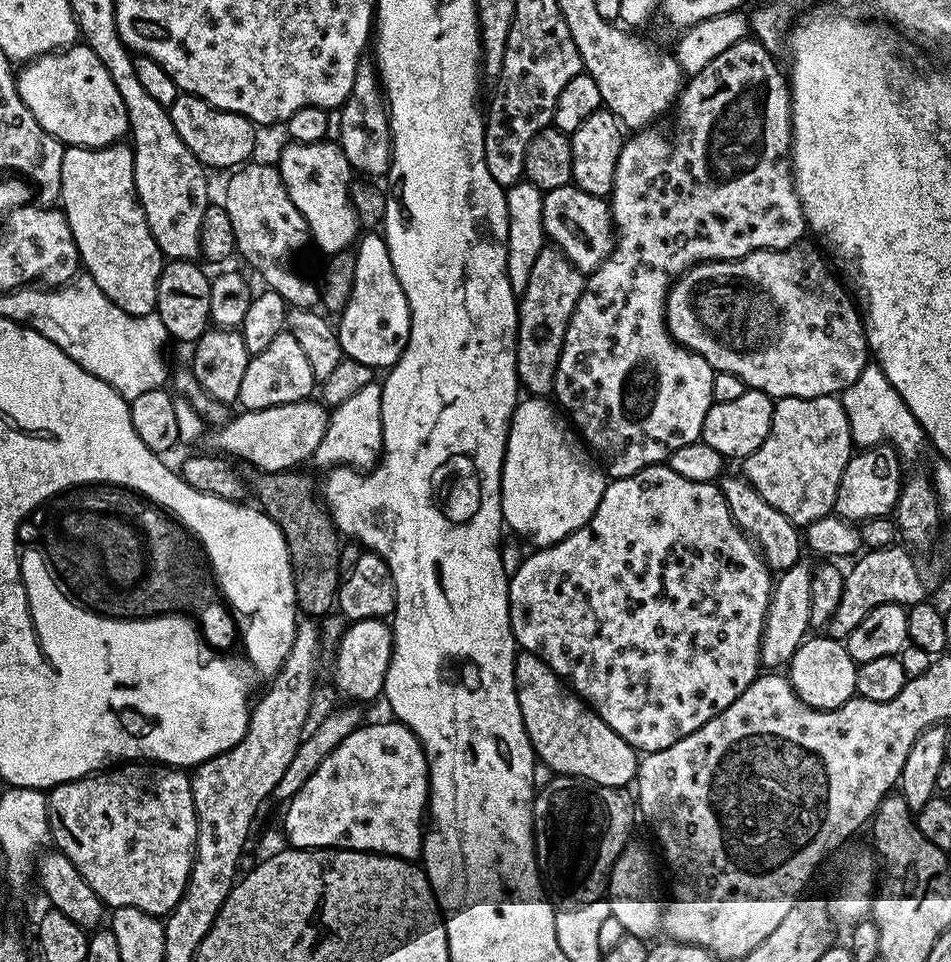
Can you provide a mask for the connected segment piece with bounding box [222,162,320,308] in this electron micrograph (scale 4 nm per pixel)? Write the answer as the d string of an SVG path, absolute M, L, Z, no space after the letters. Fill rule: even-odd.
M248 162L239 170L233 171L224 188L222 206L226 214L230 214L230 223L234 225L234 238L239 259L244 259L262 279L267 287L279 294L289 306L294 308L316 308L320 299L320 284L308 273L308 256L303 252L304 247L309 247L310 233L306 218L290 202L290 194L280 177L279 167L268 164Z

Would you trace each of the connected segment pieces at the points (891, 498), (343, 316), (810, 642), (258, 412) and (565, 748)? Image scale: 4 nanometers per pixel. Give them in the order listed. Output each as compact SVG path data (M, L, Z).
M877 444L857 451L842 470L842 482L838 482L835 515L849 522L873 520L879 516L891 517L899 500L902 473L901 457L891 444Z
M364 235L359 237L354 248L357 270L354 272L353 290L344 311L338 316L340 345L347 359L362 362L373 370L388 370L400 361L408 345L412 315L402 282L398 282L398 274L394 274L388 243L383 235Z
M812 634L798 646L794 658L786 665L786 675L802 702L812 708L837 708L856 696L857 667L850 658L847 643L827 634Z
M309 398L282 406L244 410L239 414L241 416L233 415L227 424L212 432L212 444L216 447L213 449L225 457L245 460L261 473L296 470L303 460L311 461L326 434L330 412L319 399Z
M517 651L514 662L514 678L516 679L516 697L520 713L524 719L524 729L530 738L536 759L550 768L553 774L575 778L581 776L581 781L593 784L610 784L613 788L624 788L631 785L636 778L638 767L637 749L631 748L627 742L602 718L593 708L589 708L565 681L540 656L533 652Z

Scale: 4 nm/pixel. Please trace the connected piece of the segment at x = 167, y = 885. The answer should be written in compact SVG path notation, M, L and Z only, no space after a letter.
M128 762L60 784L47 798L51 843L74 862L78 874L109 909L137 908L157 918L175 910L188 885L196 851L196 811L187 771L155 762Z

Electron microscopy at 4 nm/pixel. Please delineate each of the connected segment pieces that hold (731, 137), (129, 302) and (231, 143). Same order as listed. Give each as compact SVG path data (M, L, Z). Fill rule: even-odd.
M745 38L740 40L734 46L730 46L730 50L722 50L722 54L718 54L718 58L714 58L714 62L710 62L704 69L695 73L691 77L692 80L683 85L682 91L674 105L674 113L676 112L676 133L673 134L672 140L668 136L663 136L660 132L652 132L656 130L640 130L635 134L629 135L625 139L624 145L620 147L618 154L618 166L614 170L614 186L612 187L612 195L610 197L610 207L612 210L612 227L614 229L614 243L612 245L612 252L604 261L602 266L598 266L593 272L587 273L584 281L584 289L578 298L578 306L574 306L574 314L568 323L566 330L566 338L562 346L562 354L558 358L558 370L556 371L556 387L554 389L555 403L562 409L563 415L570 421L571 427L578 433L581 441L586 445L589 453L598 461L601 468L609 477L619 478L621 476L633 476L634 473L648 468L651 464L663 464L667 461L668 456L674 450L678 450L678 446L686 446L690 442L701 439L700 431L706 422L706 414L712 409L712 387L714 386L714 378L716 372L710 366L710 362L706 362L706 358L702 358L698 354L694 354L690 349L684 348L674 339L668 332L668 326L664 322L664 306L668 303L668 289L672 287L673 283L680 279L683 272L693 268L696 264L706 264L713 260L740 260L746 254L751 252L761 252L767 248L790 248L794 244L799 244L805 239L806 225L804 222L804 211L800 205L800 199L796 193L796 181L792 179L792 101L790 99L790 84L784 76L780 73L779 68L775 62L772 61L773 53L769 49L763 48L759 40L755 38Z
M127 143L105 148L65 147L62 158L60 198L62 211L78 246L83 271L126 314L155 313L158 278L166 257L148 229L144 211L136 199L134 158Z
M191 94L177 95L174 103L167 105L167 109L170 122L174 122L174 130L178 130L178 138L182 138L190 154L194 154L194 158L198 158L200 163L209 169L232 170L253 159L252 151L256 148L258 128L245 116L215 108L213 104L206 103L200 96Z

